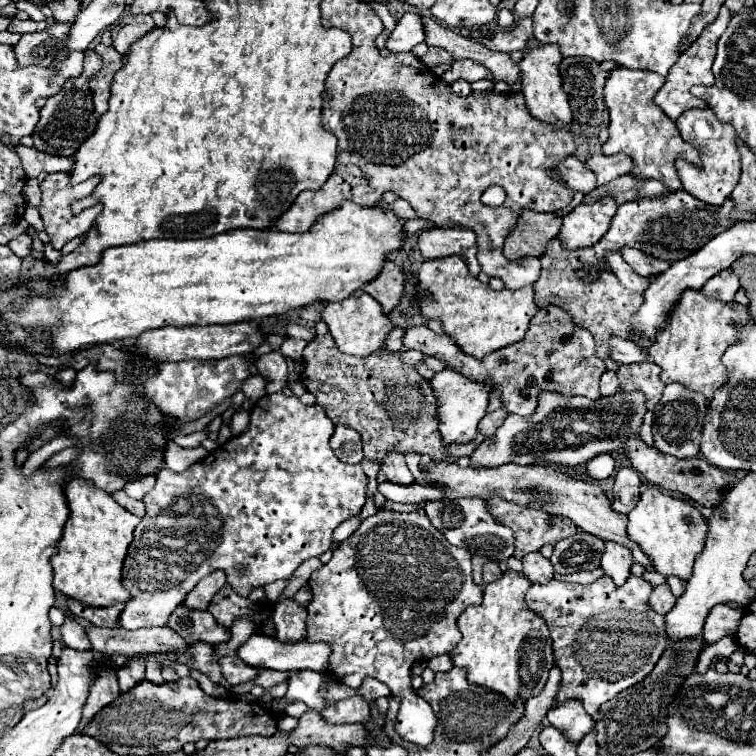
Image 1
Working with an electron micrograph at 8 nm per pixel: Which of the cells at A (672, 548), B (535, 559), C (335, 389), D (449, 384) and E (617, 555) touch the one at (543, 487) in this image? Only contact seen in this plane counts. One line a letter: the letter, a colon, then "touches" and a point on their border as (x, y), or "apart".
A: touches (636, 541)
B: apart
C: touches (439, 462)
D: apart
E: touches (622, 545)

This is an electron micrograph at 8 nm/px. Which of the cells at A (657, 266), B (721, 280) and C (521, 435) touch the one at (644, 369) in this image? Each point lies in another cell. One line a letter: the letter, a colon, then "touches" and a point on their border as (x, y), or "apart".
A: apart
B: apart
C: touches (640, 391)

